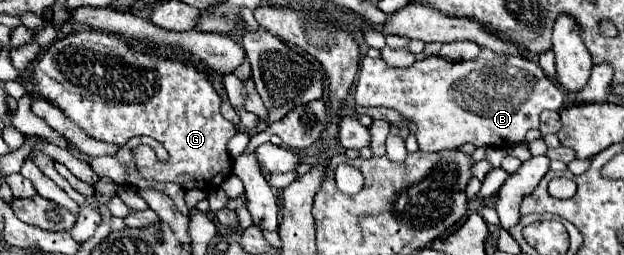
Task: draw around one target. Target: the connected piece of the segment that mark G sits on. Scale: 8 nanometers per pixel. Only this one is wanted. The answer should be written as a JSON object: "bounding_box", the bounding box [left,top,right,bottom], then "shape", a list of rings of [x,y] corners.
{"bounding_box":[30,30,238,192],"shape":[[[82,30],[82,32],[74,32],[74,34],[68,34],[66,38],[54,42],[46,54],[42,54],[40,60],[32,62],[32,70],[30,70],[30,84],[34,88],[34,92],[42,98],[46,98],[48,102],[52,102],[54,106],[58,106],[76,126],[80,126],[88,136],[92,136],[94,140],[100,140],[100,142],[114,142],[114,140],[130,140],[134,136],[150,136],[154,140],[158,140],[166,152],[170,154],[168,162],[170,162],[170,182],[176,182],[180,184],[184,190],[190,190],[190,188],[200,188],[204,192],[210,192],[212,188],[218,188],[220,182],[224,182],[224,178],[228,178],[232,174],[232,160],[230,160],[230,154],[226,150],[226,144],[228,140],[238,132],[236,126],[232,122],[228,122],[222,114],[220,114],[220,96],[218,92],[212,88],[212,84],[206,80],[206,76],[194,68],[192,64],[184,64],[180,60],[168,60],[168,58],[160,58],[160,56],[148,56],[148,54],[142,54],[142,52],[132,52],[128,48],[128,44],[116,36],[116,34],[106,34],[106,32],[98,32],[98,30]]]}

